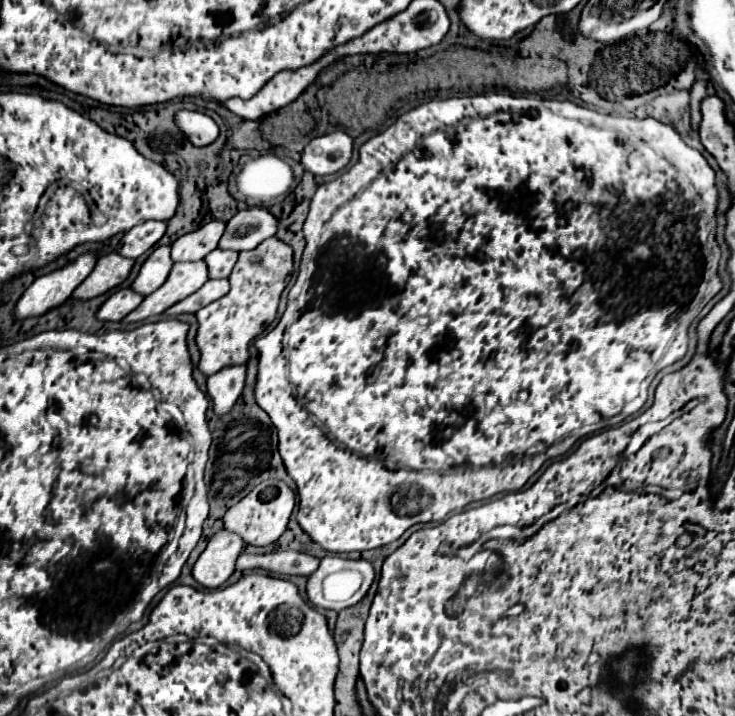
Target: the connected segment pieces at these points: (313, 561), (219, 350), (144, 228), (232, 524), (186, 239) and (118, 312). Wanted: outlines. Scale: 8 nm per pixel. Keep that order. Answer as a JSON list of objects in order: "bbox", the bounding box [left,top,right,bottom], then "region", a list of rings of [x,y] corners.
[{"bbox":[237,551,319,577],"region":[[[275,551],[265,555],[239,555],[237,571],[265,569],[279,575],[305,575],[309,577],[319,567],[319,559],[299,551]]]},{"bbox":[195,237,293,377],"region":[[[277,237],[259,243],[253,251],[239,253],[235,269],[229,275],[231,283],[229,293],[195,313],[199,323],[195,337],[195,343],[201,353],[199,371],[205,377],[225,367],[249,363],[251,359],[249,345],[255,337],[267,331],[277,319],[279,299],[283,289],[291,281],[291,275],[293,275],[293,249],[287,243],[279,241]]]},{"bbox":[115,221,167,259],"region":[[[147,221],[143,225],[135,225],[121,237],[115,251],[123,257],[137,259],[163,237],[165,229],[167,229],[165,221]]]},{"bbox":[223,479,295,547],"region":[[[269,479],[259,483],[247,497],[243,497],[237,505],[233,505],[233,509],[227,509],[223,521],[225,529],[241,535],[247,545],[267,547],[287,531],[293,509],[295,509],[295,491],[279,479]]]},{"bbox":[171,221,225,263],"region":[[[211,221],[197,231],[191,231],[183,237],[179,237],[171,245],[171,259],[175,263],[185,263],[185,261],[201,261],[207,253],[211,253],[217,247],[219,237],[223,235],[225,223],[223,221]]]},{"bbox":[95,289,143,321],"region":[[[119,289],[115,291],[95,313],[95,319],[99,321],[121,321],[127,313],[131,313],[143,297],[131,289]]]}]

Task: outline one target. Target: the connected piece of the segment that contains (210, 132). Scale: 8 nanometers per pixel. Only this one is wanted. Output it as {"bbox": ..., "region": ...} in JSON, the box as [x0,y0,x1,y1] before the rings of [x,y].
{"bbox":[175,109,219,147],"region":[[[187,109],[177,111],[175,113],[175,125],[197,147],[213,143],[217,139],[217,135],[219,135],[217,123],[209,115],[199,113],[199,111],[187,111]]]}

